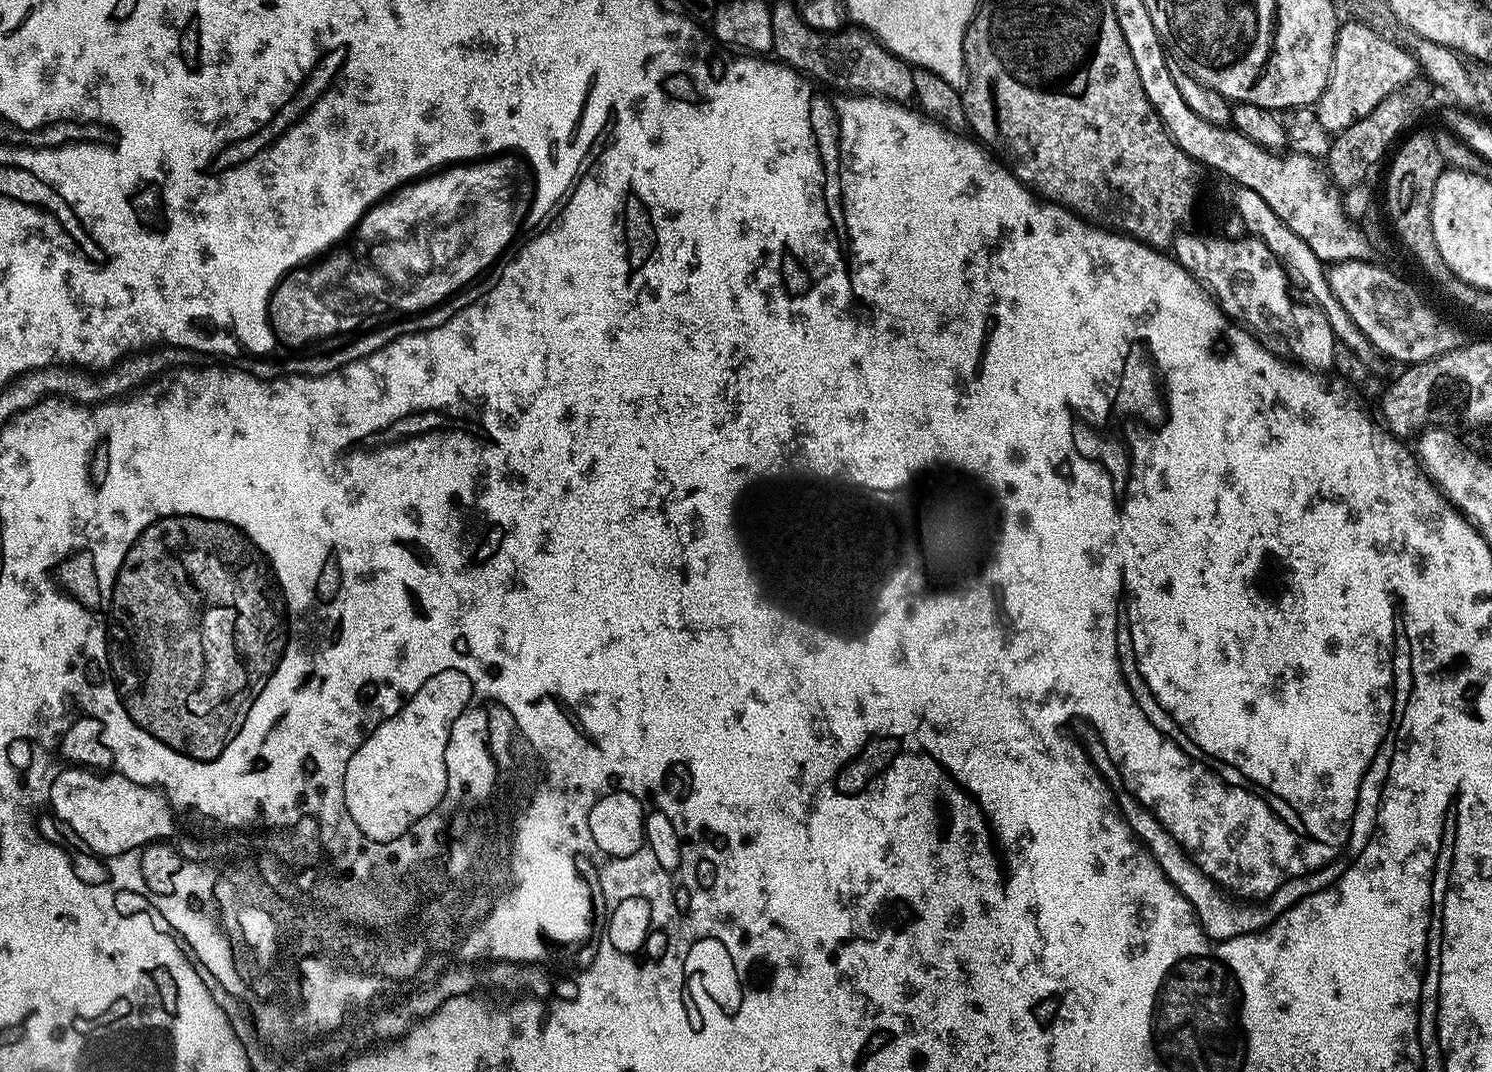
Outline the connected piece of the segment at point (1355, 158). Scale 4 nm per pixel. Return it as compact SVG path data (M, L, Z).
M1418 76L1406 86L1388 94L1365 118L1337 133L1333 137L1334 142L1330 146L1328 164L1326 163L1326 171L1332 183L1342 190L1363 183L1368 178L1366 176L1370 168L1381 160L1389 147L1389 150L1393 147L1392 142L1406 128L1413 127L1412 122L1429 102L1432 92L1434 93L1432 82Z

